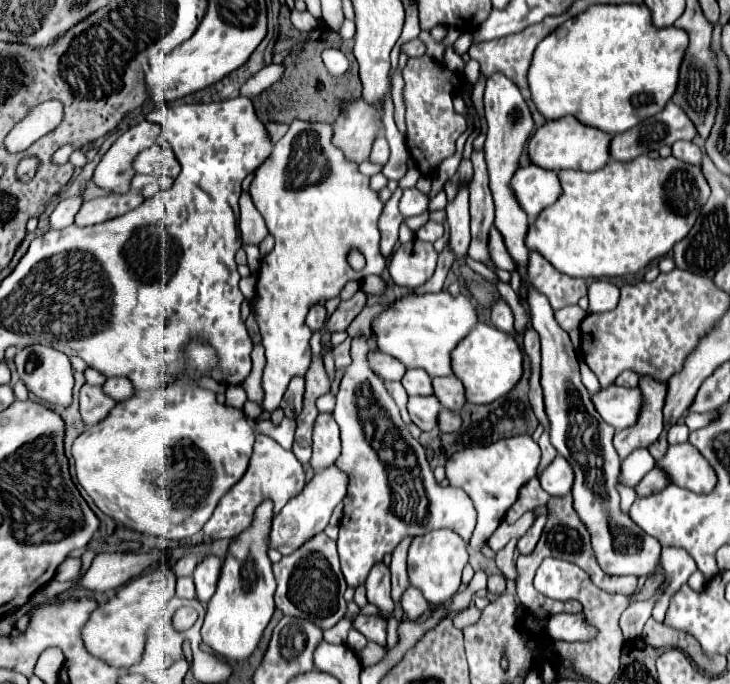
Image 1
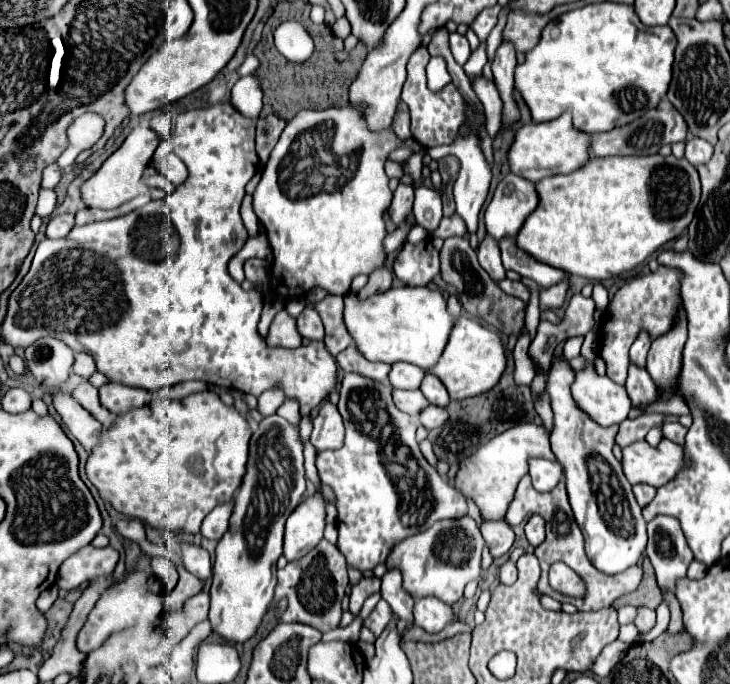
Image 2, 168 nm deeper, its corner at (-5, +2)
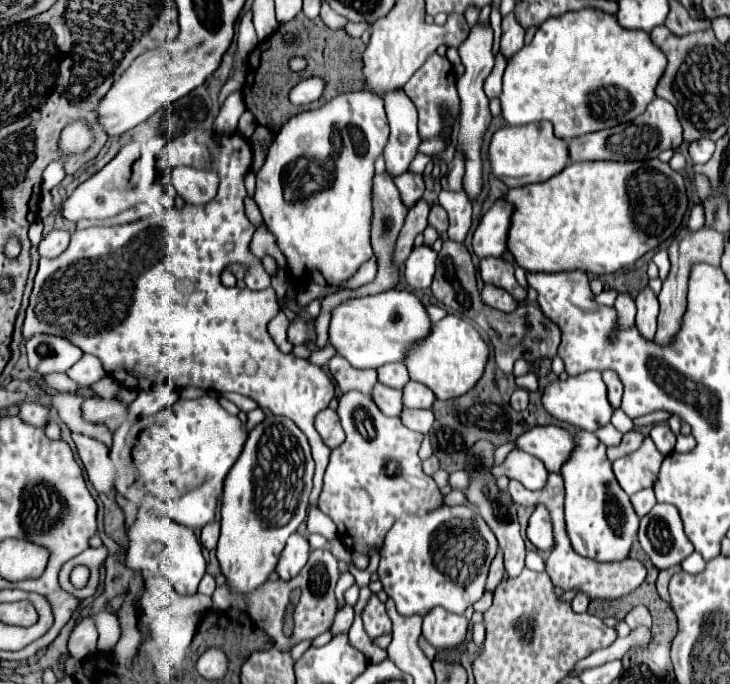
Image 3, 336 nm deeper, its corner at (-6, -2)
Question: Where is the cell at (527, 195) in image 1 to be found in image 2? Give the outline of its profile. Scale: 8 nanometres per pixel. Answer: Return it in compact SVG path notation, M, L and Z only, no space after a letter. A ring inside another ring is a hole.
M508 173L496 187L492 201L484 211L484 227L490 237L500 241L502 237L516 237L524 217L538 205L534 183Z

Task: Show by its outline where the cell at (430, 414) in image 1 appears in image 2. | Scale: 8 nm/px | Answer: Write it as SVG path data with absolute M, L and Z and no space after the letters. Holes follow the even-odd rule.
M392 389L392 401L400 411L408 415L418 415L428 405L428 401L420 391L404 391L404 389Z

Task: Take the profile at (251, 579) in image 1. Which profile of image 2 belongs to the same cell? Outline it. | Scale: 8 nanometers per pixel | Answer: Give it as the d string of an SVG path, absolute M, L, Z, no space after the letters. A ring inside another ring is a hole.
M278 415L264 417L258 423L258 429L250 437L246 473L240 483L240 489L232 499L234 511L230 517L230 527L216 545L216 559L212 569L214 575L210 587L210 597L212 597L210 623L212 623L212 631L222 635L224 639L244 643L256 633L264 613L268 611L276 587L276 561L282 555L284 523L288 515L294 511L294 507L300 505L304 491L306 491L306 473L304 473L304 455L302 455L298 427Z

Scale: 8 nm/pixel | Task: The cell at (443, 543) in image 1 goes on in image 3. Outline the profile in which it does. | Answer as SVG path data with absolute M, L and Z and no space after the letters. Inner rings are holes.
M445 505L437 511L431 511L429 515L401 517L385 537L377 573L385 593L395 601L397 611L401 615L415 615L415 613L425 615L429 609L437 605L451 613L461 615L467 607L471 607L477 599L481 599L485 591L487 569L495 553L497 553L497 539L489 529L489 525L481 519L481 515L473 511L473 507Z

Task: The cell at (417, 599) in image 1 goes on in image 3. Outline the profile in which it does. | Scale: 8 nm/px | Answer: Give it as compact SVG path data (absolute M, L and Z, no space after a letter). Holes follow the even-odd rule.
M433 607L423 617L423 637L435 649L453 649L465 641L467 625L465 615L449 613L443 607Z

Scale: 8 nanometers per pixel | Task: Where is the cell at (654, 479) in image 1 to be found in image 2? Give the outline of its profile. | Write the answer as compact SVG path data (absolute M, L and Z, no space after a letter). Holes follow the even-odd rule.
M634 485L634 495L636 495L636 501L640 507L646 507L654 495L656 495L656 489L650 487L650 485Z

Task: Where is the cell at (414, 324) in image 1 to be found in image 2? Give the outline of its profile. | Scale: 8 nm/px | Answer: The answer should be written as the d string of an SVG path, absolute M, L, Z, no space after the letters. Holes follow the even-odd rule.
M392 287L368 299L360 299L356 293L346 293L344 325L364 359L382 363L406 361L426 371L440 359L454 327L454 319L448 315L440 291L428 287Z

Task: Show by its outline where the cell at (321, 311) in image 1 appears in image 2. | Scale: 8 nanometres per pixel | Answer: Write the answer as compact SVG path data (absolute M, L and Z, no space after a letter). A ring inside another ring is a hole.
M306 307L298 317L296 317L296 327L298 333L310 341L320 341L324 339L324 325L316 309Z

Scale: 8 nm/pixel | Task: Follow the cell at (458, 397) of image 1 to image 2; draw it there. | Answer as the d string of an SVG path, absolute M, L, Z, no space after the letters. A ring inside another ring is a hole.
M426 375L426 377L422 379L420 391L422 391L422 395L428 399L428 403L432 403L432 405L446 407L448 401L450 401L446 387L444 387L444 385L440 383L440 379L436 379L434 375Z

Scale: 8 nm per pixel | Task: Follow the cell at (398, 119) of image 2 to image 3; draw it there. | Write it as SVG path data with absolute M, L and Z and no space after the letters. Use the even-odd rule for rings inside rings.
M403 91L387 93L383 101L391 127L389 143L383 157L389 175L397 177L407 171L409 163L417 155L417 145L421 143L417 135L417 109Z

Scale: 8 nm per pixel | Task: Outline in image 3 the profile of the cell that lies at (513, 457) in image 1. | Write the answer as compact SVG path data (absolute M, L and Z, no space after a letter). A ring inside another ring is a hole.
M537 425L515 439L515 449L535 453L537 457L543 455L545 467L551 473L559 473L565 457L569 457L569 451L573 449L573 437L557 425Z

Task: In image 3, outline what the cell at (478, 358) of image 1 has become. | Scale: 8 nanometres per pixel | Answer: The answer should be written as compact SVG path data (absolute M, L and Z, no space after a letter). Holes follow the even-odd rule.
M447 315L443 321L433 325L433 331L419 349L409 351L405 365L413 381L427 385L437 399L455 399L469 393L477 381L483 377L485 365L489 359L489 345L481 339L475 327L455 315Z

